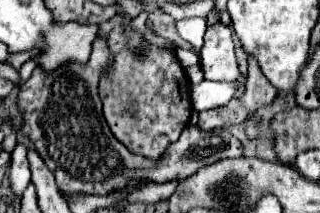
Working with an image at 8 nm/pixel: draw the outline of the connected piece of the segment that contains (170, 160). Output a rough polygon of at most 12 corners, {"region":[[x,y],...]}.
{"region":[[108,54],[40,68],[18,92],[22,134],[70,194],[182,180],[240,158],[228,130],[186,126],[154,162],[110,132]]}

